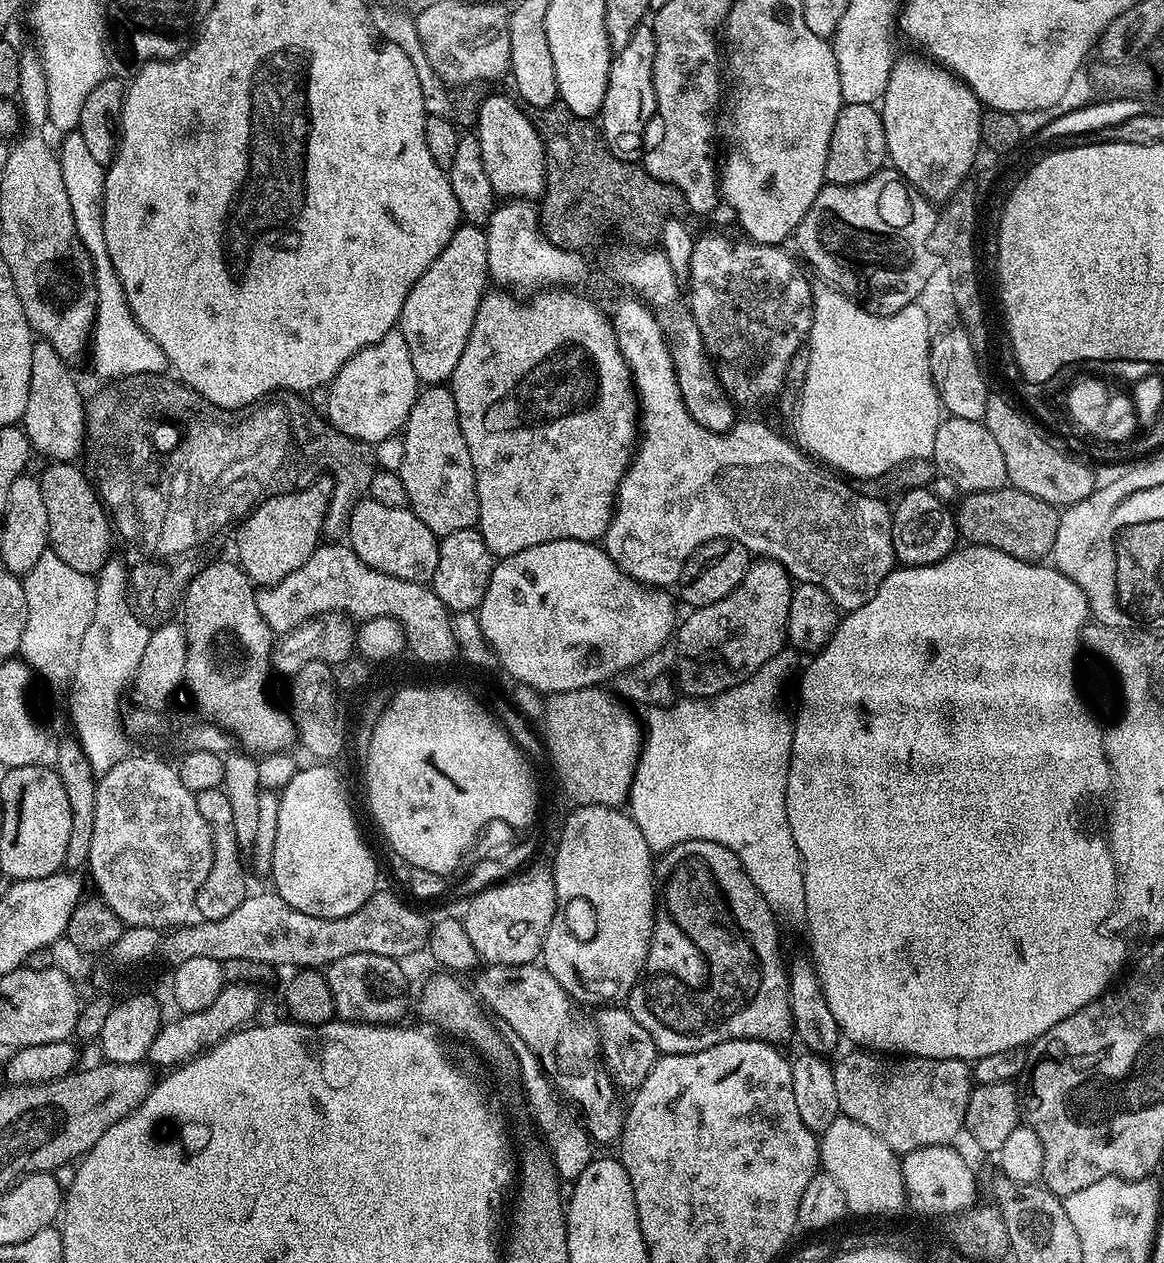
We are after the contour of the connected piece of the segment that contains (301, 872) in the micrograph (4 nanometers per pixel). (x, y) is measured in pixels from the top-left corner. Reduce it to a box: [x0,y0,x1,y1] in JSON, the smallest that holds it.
[270,766,377,918]

